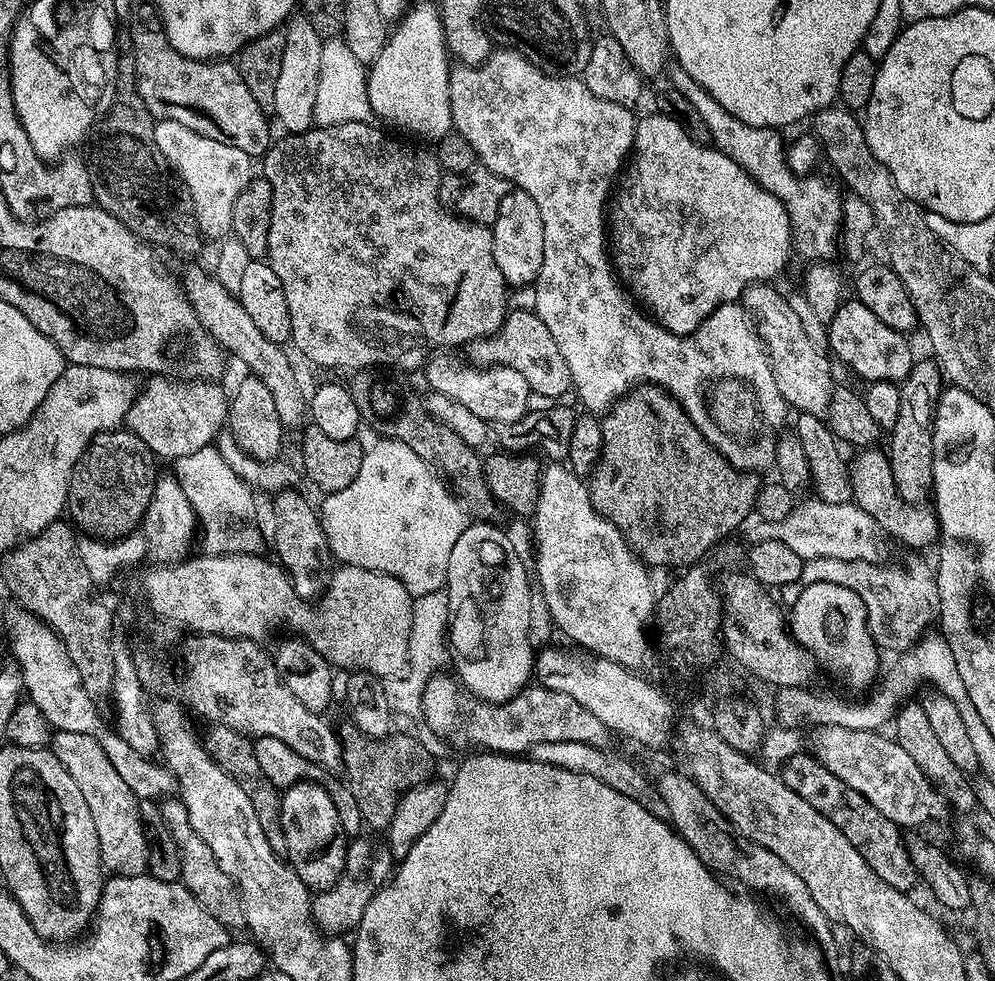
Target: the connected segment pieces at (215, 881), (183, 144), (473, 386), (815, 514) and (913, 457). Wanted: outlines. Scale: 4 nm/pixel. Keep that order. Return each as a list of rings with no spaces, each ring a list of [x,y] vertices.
[[[178,798],[161,799],[159,806],[162,810],[162,818],[180,851],[179,883],[183,884],[186,890],[190,890],[190,894],[194,894],[196,901],[210,914],[214,914],[214,918],[218,918],[218,922],[222,922],[230,930],[243,929],[246,923],[244,921],[244,902],[240,898],[240,891],[230,878],[230,874],[226,874],[226,870],[222,870],[222,866],[218,866],[218,858],[214,858],[210,846],[206,846],[206,842],[202,842],[198,830],[194,830],[194,826],[190,826],[190,814],[186,814],[186,806]]]
[[[156,120],[154,142],[158,142],[158,150],[162,150],[162,154],[172,165],[176,175],[184,181],[185,188],[192,196],[201,237],[227,237],[232,230],[234,201],[254,176],[253,157],[248,156],[246,150],[238,150],[238,146],[206,138],[198,134],[198,130],[182,126],[182,122],[169,120]]]
[[[440,352],[427,361],[424,368],[428,388],[431,391],[445,394],[459,405],[466,406],[470,414],[478,414],[478,418],[488,421],[489,425],[494,423],[518,422],[530,411],[528,396],[530,389],[526,378],[518,374],[518,370],[509,368],[481,368],[469,366],[467,363],[454,362],[451,353]]]
[[[819,498],[811,499],[806,501],[805,504],[804,501],[797,503],[796,507],[790,510],[790,514],[786,514],[786,518],[781,520],[753,519],[747,525],[747,528],[749,527],[749,541],[777,540],[782,542],[784,546],[790,546],[790,550],[794,550],[794,554],[798,554],[801,560],[805,562],[813,562],[816,559],[842,559],[865,560],[874,564],[881,563],[882,556],[886,550],[884,546],[886,536],[881,531],[878,522],[874,518],[870,518],[870,514],[866,514],[866,510],[862,510],[854,502],[839,504],[838,502],[826,502]]]
[[[917,359],[910,374],[901,381],[901,409],[898,419],[890,429],[890,450],[887,456],[894,474],[899,496],[909,504],[919,505],[929,497],[933,482],[933,424],[936,421],[936,404],[944,389],[943,373],[935,359]]]

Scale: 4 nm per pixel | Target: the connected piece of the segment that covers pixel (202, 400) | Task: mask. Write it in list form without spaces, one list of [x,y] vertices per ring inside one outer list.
[[[152,376],[149,384],[139,389],[133,404],[129,408],[126,419],[127,431],[132,432],[146,446],[152,455],[161,461],[175,462],[186,454],[194,454],[194,450],[209,447],[220,435],[228,418],[229,397],[219,388],[219,383],[211,380],[174,380],[167,376]]]

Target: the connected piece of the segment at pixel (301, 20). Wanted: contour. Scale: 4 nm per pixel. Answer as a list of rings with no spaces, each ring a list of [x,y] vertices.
[[[296,14],[286,24],[286,50],[282,53],[282,74],[274,86],[274,106],[271,111],[280,119],[288,134],[308,131],[314,124],[314,98],[318,98],[318,74],[322,66],[324,40],[310,26],[303,14]]]

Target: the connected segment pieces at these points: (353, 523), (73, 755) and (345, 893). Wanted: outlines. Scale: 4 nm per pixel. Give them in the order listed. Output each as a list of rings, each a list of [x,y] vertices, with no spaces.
[[[380,438],[375,442],[377,444],[373,448],[369,447],[365,451],[364,457],[362,458],[362,466],[358,470],[358,478],[354,478],[354,482],[350,482],[350,486],[346,486],[346,490],[327,493],[321,499],[324,501],[318,504],[320,525],[326,534],[328,551],[333,557],[336,555],[340,559],[339,563],[341,565],[349,564],[350,566],[358,566],[362,570],[381,572],[382,574],[390,574],[394,578],[398,578],[398,582],[402,582],[402,586],[406,586],[406,590],[413,598],[422,594],[439,592],[448,582],[450,554],[454,550],[454,542],[458,542],[458,538],[462,538],[462,534],[468,529],[470,523],[470,517],[464,513],[465,505],[453,495],[448,485],[433,472],[432,468],[426,466],[426,462],[422,462],[422,458],[418,454],[414,454],[414,450],[410,450],[410,446],[406,446],[401,440],[385,440]]]
[[[74,730],[65,732],[53,731],[50,750],[62,766],[66,766],[66,774],[74,778],[78,790],[82,790],[82,798],[86,798],[86,806],[90,806],[90,818],[94,818],[94,830],[98,830],[98,846],[100,847],[101,865],[114,876],[143,876],[148,871],[148,847],[146,834],[138,814],[138,801],[134,790],[126,786],[126,781],[114,770],[110,758],[106,758],[106,750],[90,734],[74,734]]]
[[[356,838],[349,843],[346,866],[332,889],[313,895],[312,919],[325,934],[348,934],[355,930],[362,922],[362,914],[366,914],[366,906],[370,906],[370,898],[374,898],[377,890],[384,887],[393,875],[394,861],[387,843],[383,839],[364,839]]]

